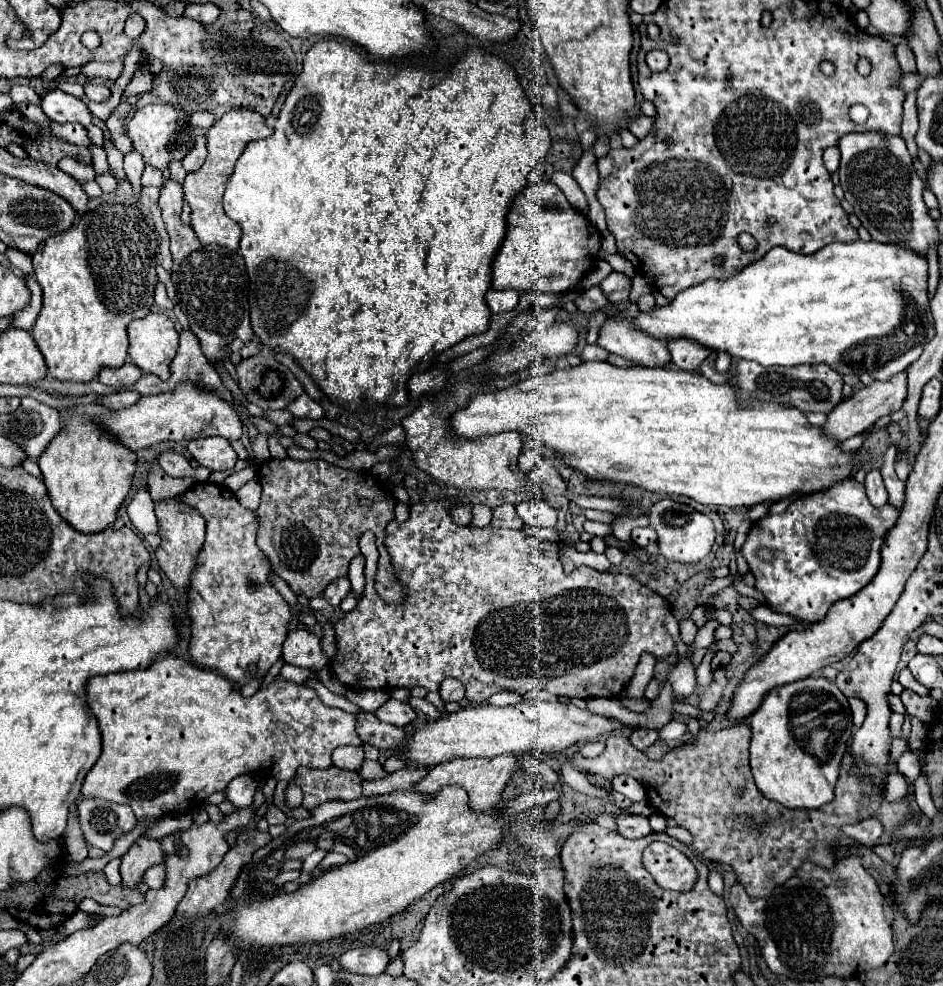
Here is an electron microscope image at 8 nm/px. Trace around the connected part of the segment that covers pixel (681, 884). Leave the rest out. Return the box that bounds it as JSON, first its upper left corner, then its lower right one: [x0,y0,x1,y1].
[642,841,695,892]

